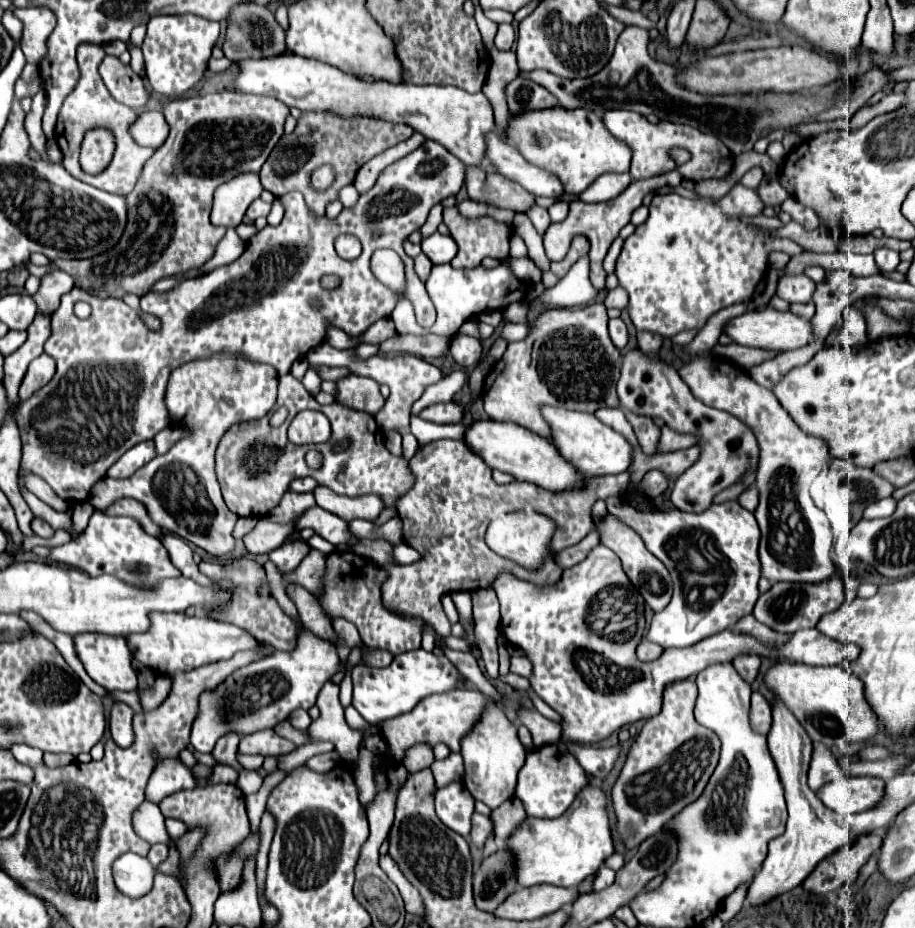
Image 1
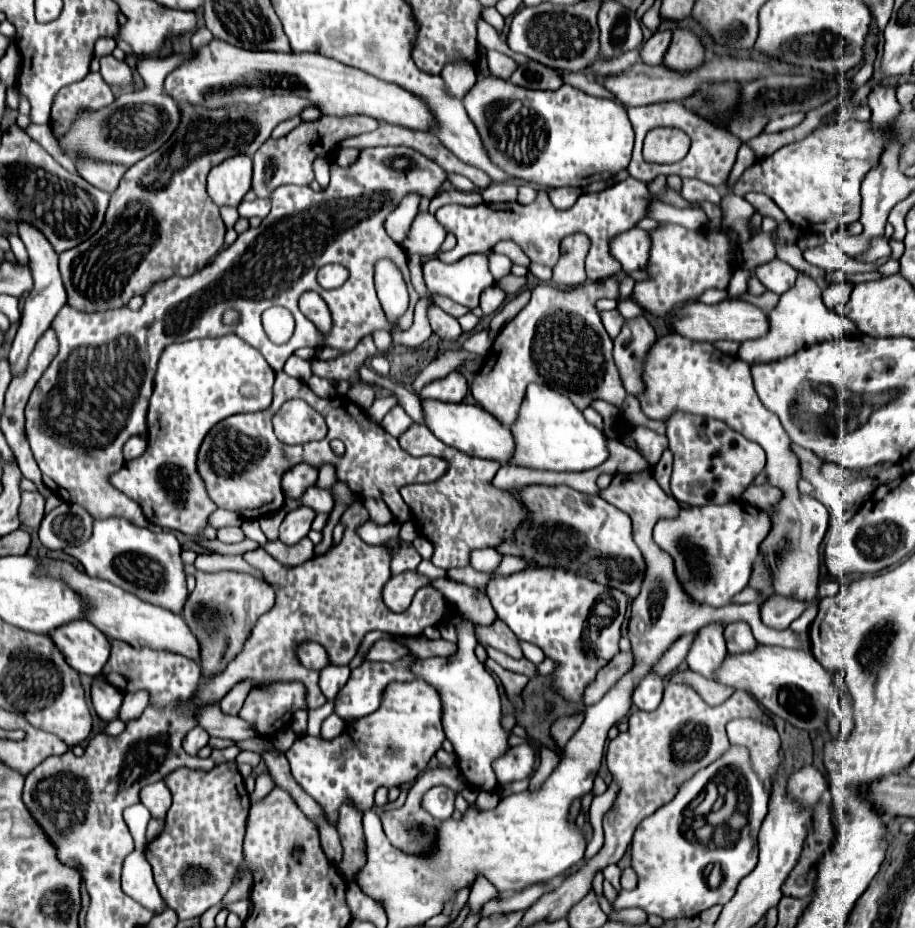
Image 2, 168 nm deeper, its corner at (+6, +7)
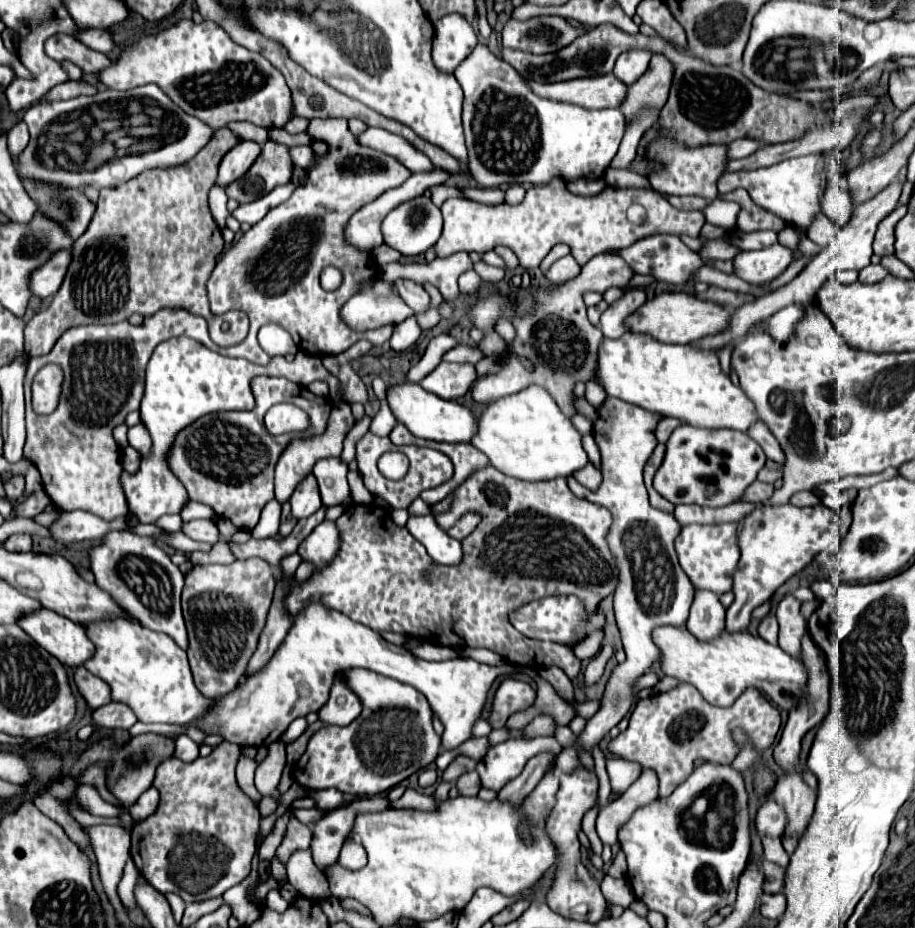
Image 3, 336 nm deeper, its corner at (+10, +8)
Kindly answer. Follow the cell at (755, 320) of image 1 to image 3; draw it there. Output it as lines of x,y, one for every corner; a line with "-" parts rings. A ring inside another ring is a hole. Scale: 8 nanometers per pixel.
684,291
660,293
654,299
648,299
636,313
632,313
632,317
626,317
626,325
630,327
632,333
650,335
656,337
656,341
680,343
680,345
686,345
706,335
716,335
722,329
726,329
728,321
730,321
728,309
710,301
700,301
692,293
684,293

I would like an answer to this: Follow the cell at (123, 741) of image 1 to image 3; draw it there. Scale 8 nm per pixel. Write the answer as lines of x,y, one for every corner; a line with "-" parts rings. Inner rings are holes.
82,665
74,669
74,683
80,691
80,695
86,699
90,709
98,709
106,703
110,703
110,687
100,677
86,671

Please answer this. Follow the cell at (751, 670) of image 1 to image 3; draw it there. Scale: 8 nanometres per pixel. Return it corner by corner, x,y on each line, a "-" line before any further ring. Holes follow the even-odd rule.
790,503
758,505
744,515
738,531
740,561
736,565
732,583
732,593
736,599
726,611
726,629
744,631
750,623
750,613
754,607
766,603
782,583
810,565
820,551
828,549
838,539
838,515
822,503
812,507
796,507

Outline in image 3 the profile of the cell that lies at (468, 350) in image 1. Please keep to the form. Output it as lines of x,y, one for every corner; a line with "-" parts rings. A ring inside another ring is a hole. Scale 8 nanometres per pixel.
398,279
394,281
400,297
406,301
406,305
410,305
416,313
424,313
428,309
428,303
430,303
430,297
428,293
424,291
424,287
416,281
406,281
406,279

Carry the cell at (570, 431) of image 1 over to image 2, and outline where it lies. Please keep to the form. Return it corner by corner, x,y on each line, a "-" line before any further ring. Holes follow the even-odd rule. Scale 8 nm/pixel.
542,384
528,386
518,422
514,422
510,430
516,442
512,462
518,466
556,472
584,472
600,466
608,458
608,440
604,432
588,424
584,414
570,402
570,398

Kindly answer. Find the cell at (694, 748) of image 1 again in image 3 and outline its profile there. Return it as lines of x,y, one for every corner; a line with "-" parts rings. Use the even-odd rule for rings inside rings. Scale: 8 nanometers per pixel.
678,683
666,693
650,695
648,699
638,699
630,725
624,733
610,741
608,751
616,757
638,761
644,769
654,769
660,779
660,797
668,797
692,771
694,759
702,757
712,763
730,765
738,755
740,747
732,737
734,729
742,729
756,751
768,749
780,729
780,711
770,705
762,693
754,687
746,689
734,705
716,707
706,703
698,689
690,683

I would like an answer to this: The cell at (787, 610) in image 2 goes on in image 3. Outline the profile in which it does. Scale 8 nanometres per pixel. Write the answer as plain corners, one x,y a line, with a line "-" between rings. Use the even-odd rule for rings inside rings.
768,615
760,621
758,625
758,635
768,641
768,643
778,643
778,623
776,623
776,617
774,615

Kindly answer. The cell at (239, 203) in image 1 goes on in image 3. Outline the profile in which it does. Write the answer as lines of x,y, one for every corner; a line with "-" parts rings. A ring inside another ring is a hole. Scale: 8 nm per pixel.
240,141
238,145
234,145
222,159
220,163
220,171
218,171
218,185
226,187
232,181
236,181
238,177
242,177
250,165
256,161
256,157
260,155
260,145
256,141

